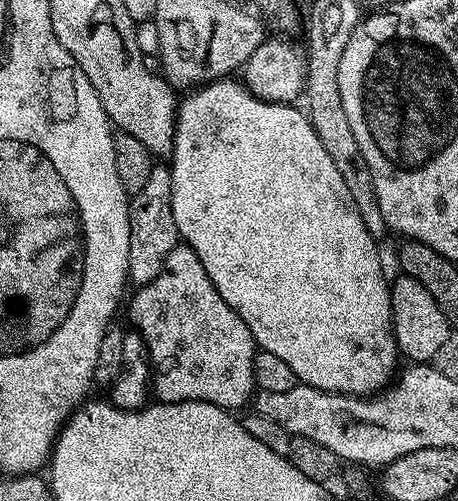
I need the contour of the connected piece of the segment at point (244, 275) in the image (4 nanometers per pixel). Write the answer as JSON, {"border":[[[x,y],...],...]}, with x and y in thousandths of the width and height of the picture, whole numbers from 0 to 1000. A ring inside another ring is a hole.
{"border":[[[515,158],[459,162],[452,170],[421,176],[404,192],[413,194],[391,204],[384,222],[384,267],[371,335],[376,419],[393,481],[415,491],[432,517],[441,517],[441,533],[450,533],[459,565],[467,565],[476,589],[485,589],[485,597],[493,597],[493,605],[520,621],[537,653],[546,653],[546,669],[555,669],[561,691],[624,723],[624,733],[642,741],[653,766],[710,776],[716,784],[766,784],[773,792],[819,788],[858,758],[869,723],[865,671],[856,665],[856,579],[849,555],[838,555],[823,475],[799,461],[799,445],[790,445],[790,429],[782,429],[773,397],[764,397],[755,363],[747,359],[738,333],[729,333],[729,317],[721,317],[712,293],[703,293],[703,277],[694,277],[670,224],[644,208],[618,210],[563,198],[522,160],[507,160]]]}

